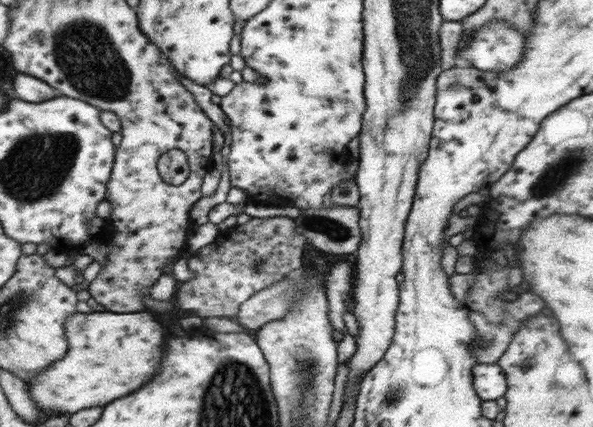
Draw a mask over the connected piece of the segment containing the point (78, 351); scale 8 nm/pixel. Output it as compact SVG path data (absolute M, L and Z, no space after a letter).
M111 310L74 313L65 323L71 341L71 353L55 361L47 373L38 373L27 383L30 396L40 411L81 411L89 407L103 407L113 399L133 393L147 383L159 369L165 343L163 327L149 315L149 311L115 313Z

